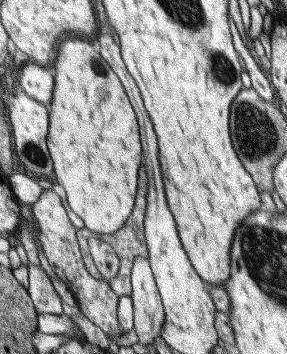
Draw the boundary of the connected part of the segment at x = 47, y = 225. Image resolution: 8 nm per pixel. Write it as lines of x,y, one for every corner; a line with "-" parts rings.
46,190
41,199
31,206
37,224
35,240
38,248
41,248
54,272
67,283
69,290
78,302
80,312
102,329
106,334
121,338
124,330
119,320
120,297
113,290
109,278
103,276
103,280
94,277
86,267
82,248
78,240
78,230
69,220
67,208
63,199
57,192

